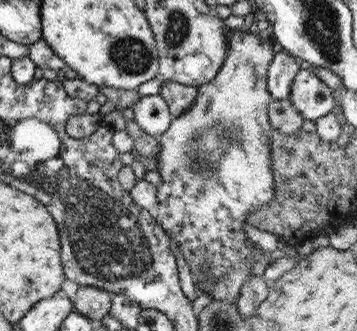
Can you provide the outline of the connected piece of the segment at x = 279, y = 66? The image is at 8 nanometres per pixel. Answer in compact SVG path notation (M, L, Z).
M278 49L274 53L274 57L268 65L265 82L266 90L272 100L288 98L291 82L302 66L303 64L283 49Z

